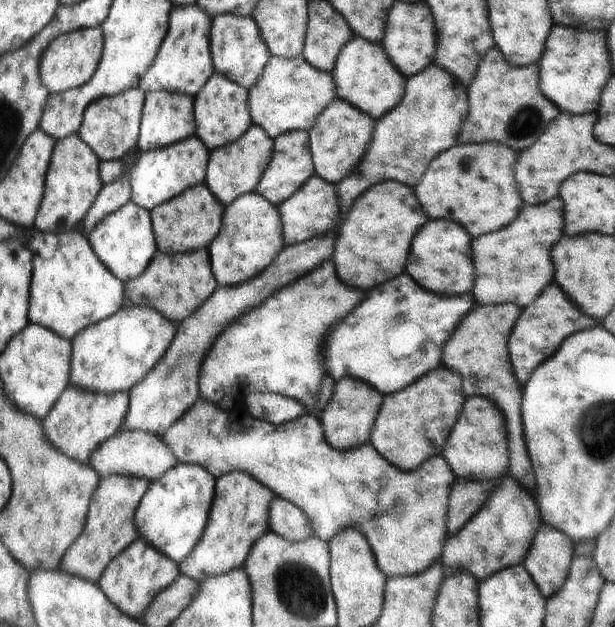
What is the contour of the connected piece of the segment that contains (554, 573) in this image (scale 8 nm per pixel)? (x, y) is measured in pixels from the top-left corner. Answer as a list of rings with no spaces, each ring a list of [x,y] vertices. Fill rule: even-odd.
[[[542,522],[523,564],[545,597],[558,593],[565,585],[566,577],[570,577],[570,561],[572,540]]]

